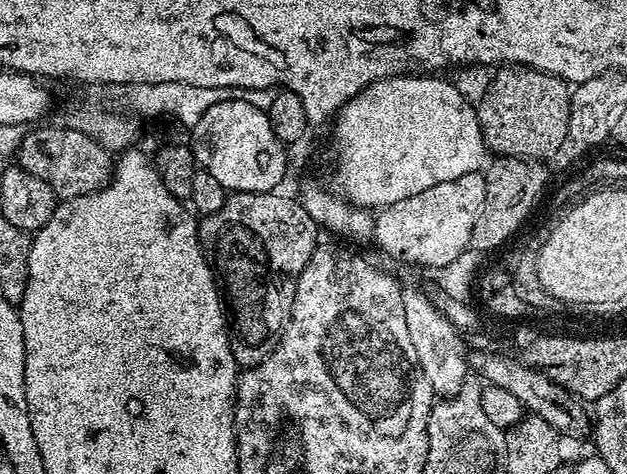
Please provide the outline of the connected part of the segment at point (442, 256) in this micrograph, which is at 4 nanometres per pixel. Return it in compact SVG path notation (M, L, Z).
M481 172L436 183L436 187L428 187L428 191L420 191L420 195L408 195L408 199L400 199L400 203L381 206L374 217L372 241L390 257L399 257L414 265L431 265L434 271L442 270L471 248L472 227L485 194L486 179Z

